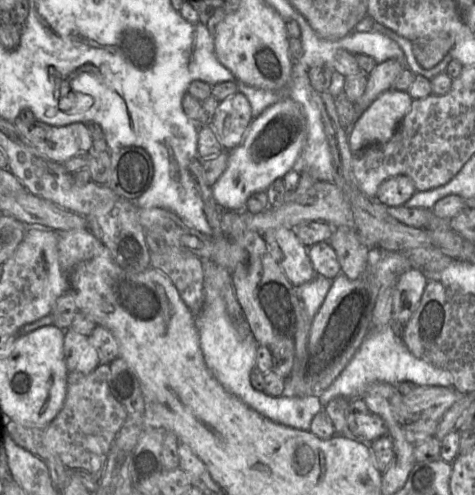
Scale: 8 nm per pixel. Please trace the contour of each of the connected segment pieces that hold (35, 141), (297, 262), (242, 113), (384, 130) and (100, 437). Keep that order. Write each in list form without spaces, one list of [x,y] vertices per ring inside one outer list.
[[[19,117],[13,122],[25,141],[50,160],[63,164],[93,146],[91,133],[84,123],[55,127],[38,120],[24,122]]]
[[[269,229],[263,234],[263,239],[294,287],[298,288],[317,275],[307,255],[309,247],[303,245],[293,229]]]
[[[236,92],[219,103],[210,125],[222,148],[231,150],[242,142],[252,121],[251,105],[247,97]]]
[[[389,89],[379,95],[354,122],[348,143],[353,153],[391,139],[413,99],[406,91]]]
[[[100,364],[89,374],[71,372],[67,379],[66,397],[61,411],[50,424],[43,428],[25,427],[12,420],[7,420],[7,434],[23,449],[31,452],[41,459],[49,456],[58,456],[68,469],[84,469],[92,474],[100,473],[117,432],[128,416],[125,407],[114,397],[110,389],[109,364]]]

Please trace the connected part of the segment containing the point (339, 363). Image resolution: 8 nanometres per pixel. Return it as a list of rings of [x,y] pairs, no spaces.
[[[370,247],[367,269],[359,278],[349,279],[340,273],[332,280],[331,288],[315,317],[311,320],[309,339],[299,369],[292,372],[284,382],[285,396],[320,396],[340,375],[354,354],[357,336],[363,325],[370,324],[376,299],[373,298],[372,276],[382,257],[383,250]]]

